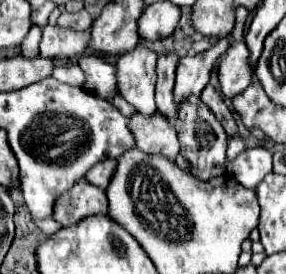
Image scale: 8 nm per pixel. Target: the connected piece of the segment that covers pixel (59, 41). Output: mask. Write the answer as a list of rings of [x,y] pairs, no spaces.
[[[45,26],[41,38],[41,56],[45,58],[69,58],[83,54],[87,50],[87,38],[91,36],[91,28],[85,32],[63,30],[59,26]]]

